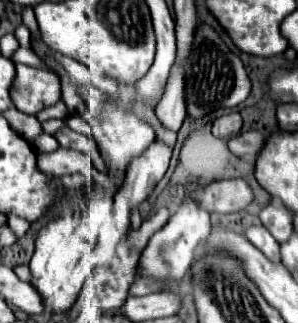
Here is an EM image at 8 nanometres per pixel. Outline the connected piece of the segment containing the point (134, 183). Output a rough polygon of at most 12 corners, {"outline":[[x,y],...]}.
{"outline":[[153,140],[131,160],[113,206],[119,236],[169,168],[171,148]]}

